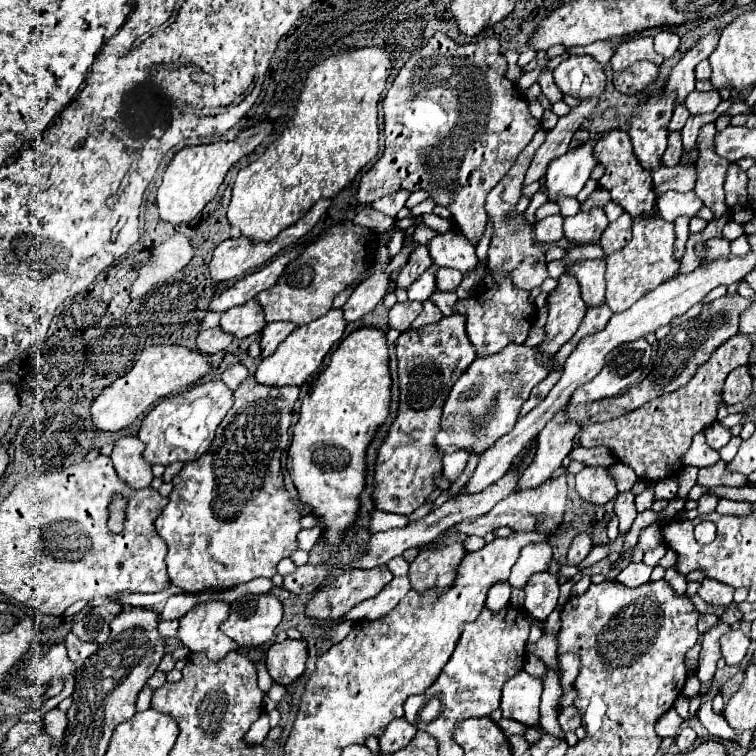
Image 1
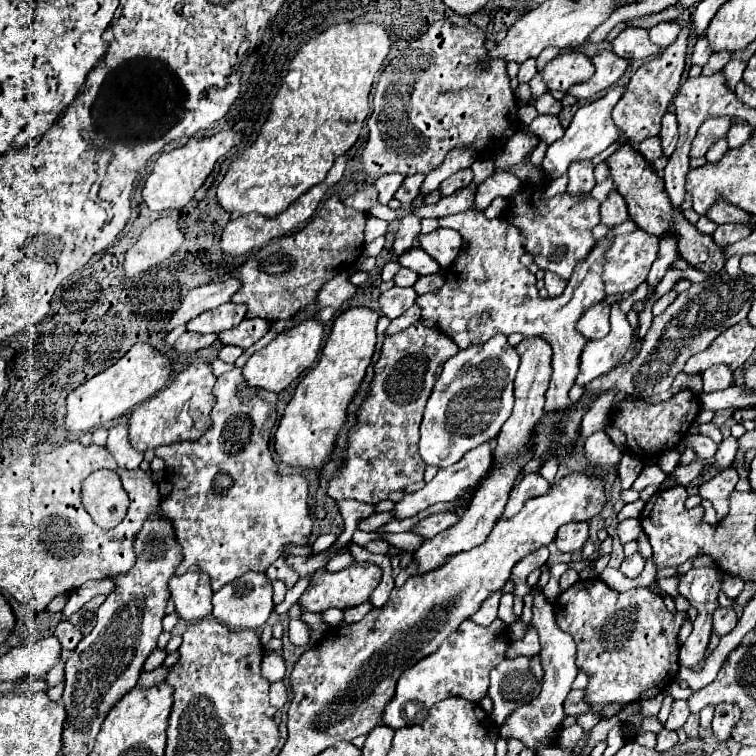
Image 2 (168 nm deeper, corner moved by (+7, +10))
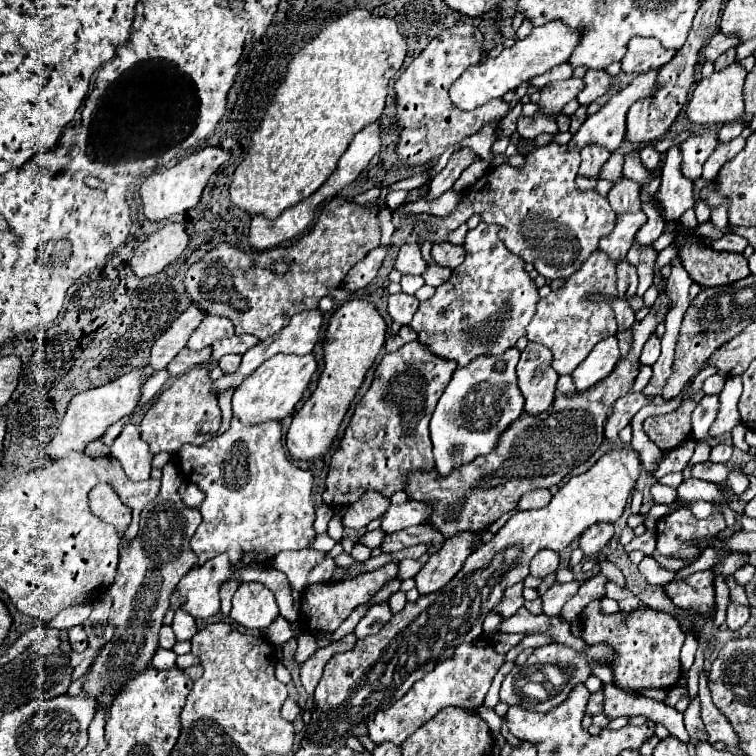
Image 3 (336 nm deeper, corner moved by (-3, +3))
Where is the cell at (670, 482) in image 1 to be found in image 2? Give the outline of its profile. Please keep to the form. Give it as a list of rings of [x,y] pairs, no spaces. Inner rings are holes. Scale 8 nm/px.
[[[698,458],[694,459],[688,466],[676,466],[674,468],[674,472],[670,474],[670,478],[674,478],[676,480],[676,484],[680,484],[680,486],[686,486],[690,480],[694,480],[700,472],[702,472],[702,468],[706,466],[706,464],[712,464],[714,462],[714,458],[712,460],[708,460],[708,462],[700,462]]]

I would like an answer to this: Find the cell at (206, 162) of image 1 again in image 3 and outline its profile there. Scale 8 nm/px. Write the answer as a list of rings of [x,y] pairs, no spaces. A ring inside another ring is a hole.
[[[204,147],[186,159],[178,161],[174,167],[162,169],[154,175],[150,175],[142,185],[140,185],[140,199],[142,199],[142,211],[146,219],[150,221],[162,221],[170,215],[184,213],[192,207],[198,205],[200,195],[208,183],[208,179],[216,173],[216,169],[230,157],[230,151],[224,151],[220,147]]]

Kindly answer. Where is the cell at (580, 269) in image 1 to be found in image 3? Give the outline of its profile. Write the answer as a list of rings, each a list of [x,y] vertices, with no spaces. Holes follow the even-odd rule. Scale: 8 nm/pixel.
[[[550,143],[530,155],[524,157],[524,165],[522,167],[512,167],[510,163],[498,165],[498,167],[490,167],[486,169],[486,173],[468,189],[462,191],[462,199],[456,205],[456,209],[448,215],[448,217],[434,217],[434,215],[408,215],[408,219],[412,223],[422,221],[426,225],[426,231],[422,233],[420,243],[430,241],[430,243],[442,243],[448,239],[448,235],[458,229],[462,223],[466,223],[474,213],[482,215],[484,223],[496,223],[500,227],[500,239],[504,241],[504,245],[518,255],[520,259],[524,259],[526,263],[532,263],[534,269],[546,277],[546,279],[566,279],[572,273],[576,273],[582,267],[582,261],[586,261],[586,257],[590,257],[592,251],[598,249],[598,241],[600,237],[604,237],[606,233],[610,233],[610,229],[614,229],[614,211],[608,203],[606,197],[598,195],[596,189],[590,191],[578,191],[574,179],[578,175],[578,165],[580,165],[580,153],[576,149],[568,149],[566,145],[558,145],[558,143]]]

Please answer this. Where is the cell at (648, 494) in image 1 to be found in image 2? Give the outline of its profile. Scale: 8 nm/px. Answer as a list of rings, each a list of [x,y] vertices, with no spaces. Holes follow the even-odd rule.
[[[652,464],[652,466],[644,466],[642,472],[638,474],[638,478],[634,480],[632,490],[642,492],[646,486],[660,486],[660,484],[664,482],[664,478],[666,478],[666,474],[664,474],[656,464]]]

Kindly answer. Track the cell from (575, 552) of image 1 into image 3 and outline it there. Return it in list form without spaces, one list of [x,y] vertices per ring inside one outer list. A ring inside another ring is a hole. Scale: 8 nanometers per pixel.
[[[596,523],[588,527],[580,537],[580,549],[584,555],[598,553],[610,539],[614,537],[614,525],[612,523]]]

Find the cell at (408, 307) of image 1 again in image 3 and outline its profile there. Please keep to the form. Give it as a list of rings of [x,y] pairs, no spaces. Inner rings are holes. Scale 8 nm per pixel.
[[[400,291],[400,293],[388,297],[388,313],[400,325],[410,323],[416,309],[418,309],[418,299],[414,295],[406,295]]]

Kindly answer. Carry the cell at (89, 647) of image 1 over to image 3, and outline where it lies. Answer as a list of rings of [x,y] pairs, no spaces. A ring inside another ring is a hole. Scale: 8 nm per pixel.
[[[76,625],[70,629],[70,645],[72,645],[72,651],[78,651],[78,653],[82,653],[88,647],[86,633],[84,633],[82,625]]]

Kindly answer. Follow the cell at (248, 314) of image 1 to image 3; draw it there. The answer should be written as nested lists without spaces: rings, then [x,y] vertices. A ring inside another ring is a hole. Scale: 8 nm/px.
[[[204,317],[204,321],[196,327],[196,331],[190,335],[186,347],[194,349],[194,351],[200,351],[208,345],[212,345],[212,341],[216,339],[222,339],[222,337],[230,337],[234,335],[234,325],[230,319],[226,317]]]

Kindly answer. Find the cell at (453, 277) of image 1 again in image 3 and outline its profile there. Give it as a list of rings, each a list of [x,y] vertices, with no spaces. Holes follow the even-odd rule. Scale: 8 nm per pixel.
[[[404,243],[394,261],[394,269],[404,275],[422,275],[426,271],[426,261],[420,255],[418,243]]]

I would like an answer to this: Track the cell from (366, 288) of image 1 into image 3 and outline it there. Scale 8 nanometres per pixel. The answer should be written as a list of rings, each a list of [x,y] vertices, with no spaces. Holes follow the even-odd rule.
[[[318,309],[294,315],[294,317],[290,319],[290,323],[288,323],[286,327],[282,327],[278,333],[270,335],[268,339],[260,341],[256,347],[248,349],[248,351],[242,355],[242,363],[240,363],[240,369],[238,369],[236,373],[222,375],[220,379],[216,379],[214,385],[212,385],[212,393],[218,397],[220,393],[224,393],[224,391],[228,391],[228,389],[238,389],[250,373],[254,373],[264,361],[268,361],[268,359],[270,359],[272,355],[276,355],[276,353],[286,353],[286,355],[308,355],[308,353],[312,353],[312,347],[314,347],[316,341],[320,339],[320,327],[322,327],[322,311],[318,311]]]

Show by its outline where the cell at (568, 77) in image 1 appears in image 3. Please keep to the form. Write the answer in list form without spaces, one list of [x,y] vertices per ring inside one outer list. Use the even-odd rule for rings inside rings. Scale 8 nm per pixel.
[[[566,79],[566,81],[554,81],[548,83],[542,91],[540,91],[540,99],[538,99],[538,107],[540,113],[544,115],[556,115],[562,111],[562,107],[576,99],[576,95],[582,89],[582,79]]]

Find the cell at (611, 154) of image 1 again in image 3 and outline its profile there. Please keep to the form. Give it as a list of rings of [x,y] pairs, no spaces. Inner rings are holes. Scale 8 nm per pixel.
[[[680,231],[676,245],[684,269],[690,273],[694,283],[702,287],[730,285],[750,275],[748,261],[740,253],[718,253],[712,247],[706,247],[702,241],[686,237],[686,233]]]

